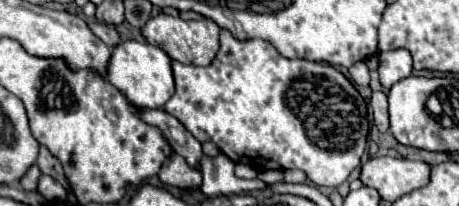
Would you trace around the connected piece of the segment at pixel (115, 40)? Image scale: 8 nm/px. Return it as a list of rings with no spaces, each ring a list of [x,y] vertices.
[[[91,22],[89,28],[91,28],[93,34],[95,34],[97,38],[101,38],[109,48],[115,48],[115,46],[121,42],[115,26],[107,26],[107,24],[101,24],[101,22]]]

